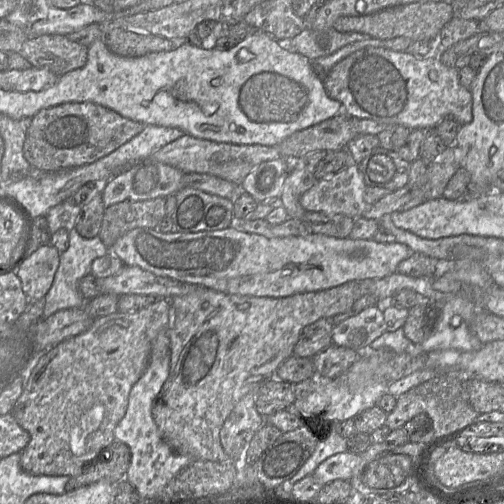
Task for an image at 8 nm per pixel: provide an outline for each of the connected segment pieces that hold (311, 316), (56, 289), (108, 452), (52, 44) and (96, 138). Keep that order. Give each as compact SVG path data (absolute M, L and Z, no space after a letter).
M371 279L353 280L330 289L281 298L225 294L196 287L188 294L168 300L171 304L170 374L152 407L152 416L163 440L175 452L192 459L230 462L221 445L220 430L236 404L262 382L275 377L281 363L293 355L304 327L320 318L348 311L365 294L373 294Z
M75 228L70 230L68 234L69 247L66 251L60 253L59 266L52 286L44 297L43 317L49 317L55 312L64 309L84 309L87 301L81 295L78 283L85 275L90 273L92 262L108 253L107 247L98 235L91 239L85 239Z
M115 440L81 474L70 477L66 484L66 492L99 481L118 483L125 479L130 461L131 451L129 447Z
M66 35L30 37L17 51L33 67L49 70L59 77L86 64L88 48Z
M68 102L40 110L31 120L23 154L33 169L58 171L93 163L138 135L145 125L92 102Z

